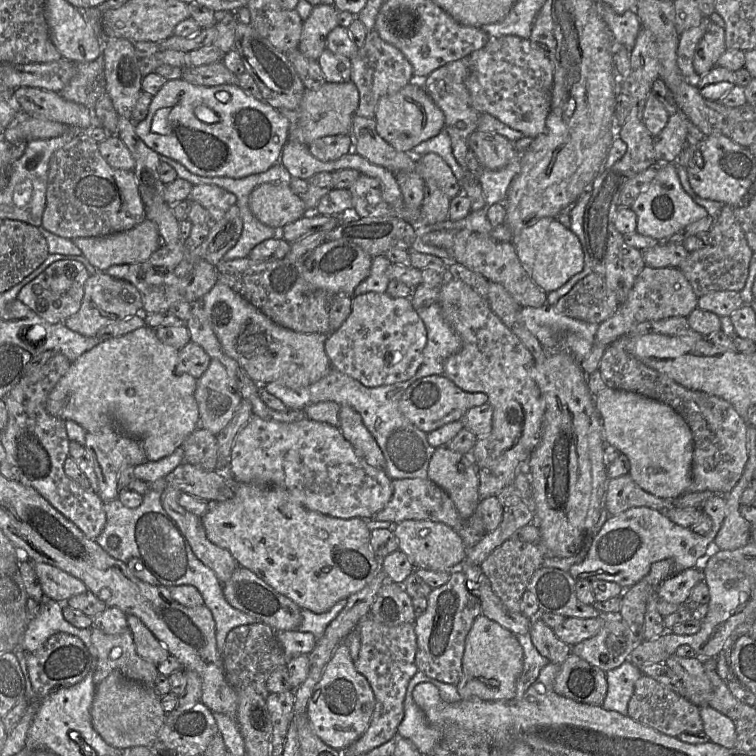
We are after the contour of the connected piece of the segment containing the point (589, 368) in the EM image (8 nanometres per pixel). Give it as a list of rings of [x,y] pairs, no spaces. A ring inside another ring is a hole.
[[[645,266],[636,277],[627,299],[619,304],[618,309],[610,318],[599,325],[590,354],[579,361],[582,370],[587,376],[596,371],[606,349],[621,337],[626,336],[637,324],[670,317],[687,317],[698,308],[697,305],[698,297],[679,268]]]

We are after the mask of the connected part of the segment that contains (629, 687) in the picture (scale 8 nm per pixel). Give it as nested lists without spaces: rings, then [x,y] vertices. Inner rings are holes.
[[[625,661],[619,667],[605,672],[608,690],[602,707],[627,716],[627,707],[634,693],[636,681],[642,676],[637,666]]]

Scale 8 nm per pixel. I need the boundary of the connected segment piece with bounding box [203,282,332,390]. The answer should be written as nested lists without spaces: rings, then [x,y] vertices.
[[[219,282],[204,295],[203,305],[224,352],[236,360],[258,385],[275,382],[296,390],[319,381],[331,371],[332,365],[325,350],[328,334],[301,333],[285,328],[273,322],[233,289]]]

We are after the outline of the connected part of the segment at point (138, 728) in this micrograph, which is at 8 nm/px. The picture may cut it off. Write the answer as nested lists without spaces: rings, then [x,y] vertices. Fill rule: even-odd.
[[[119,671],[110,673],[97,686],[90,709],[93,728],[107,744],[120,749],[152,747],[166,714],[155,687],[129,680]]]

